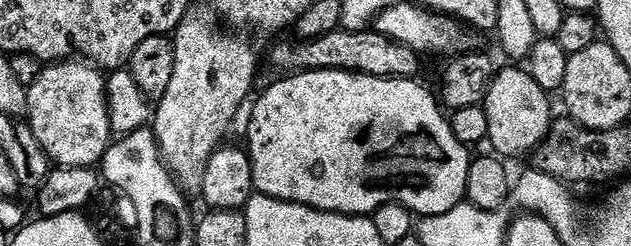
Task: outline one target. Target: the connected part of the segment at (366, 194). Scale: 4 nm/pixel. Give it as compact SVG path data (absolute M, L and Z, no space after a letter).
M302 71L299 73L289 74L287 77L280 77L277 83L272 83L264 91L264 96L253 102L252 120L248 123L248 143L246 142L246 150L250 161L252 162L252 172L254 173L254 188L261 195L269 195L271 199L280 199L283 203L297 203L303 207L312 207L315 211L329 211L330 213L338 213L339 215L363 215L370 217L378 209L382 209L382 205L387 203L397 203L402 205L407 211L412 212L416 217L427 217L429 215L441 215L442 213L450 213L450 209L454 209L459 203L465 202L466 199L466 177L470 177L470 165L473 156L468 155L469 148L462 141L458 141L458 137L454 137L454 129L452 128L449 116L442 110L441 104L438 102L437 96L432 95L426 88L416 79L383 79L382 77L374 77L373 75L356 75L353 71Z

